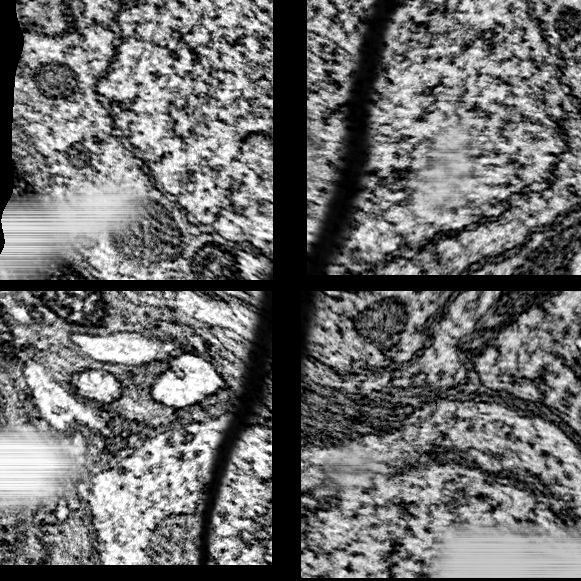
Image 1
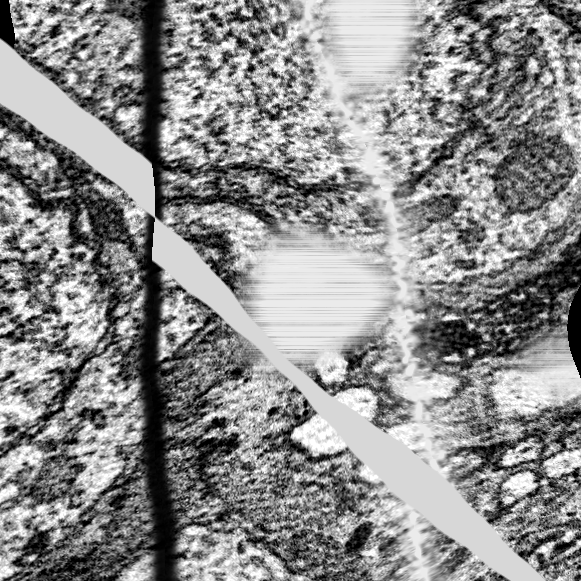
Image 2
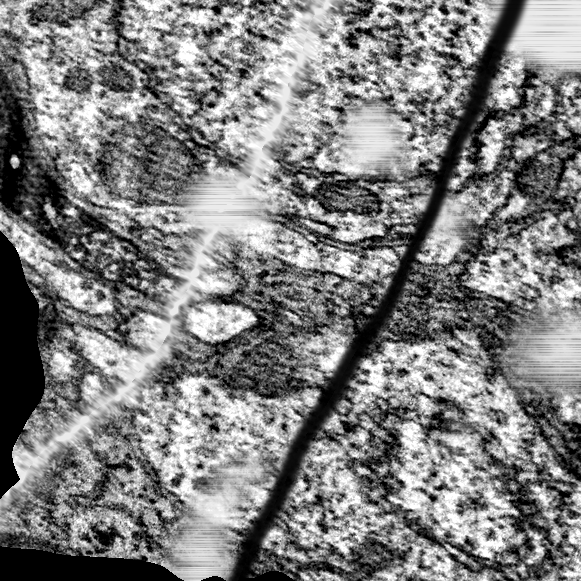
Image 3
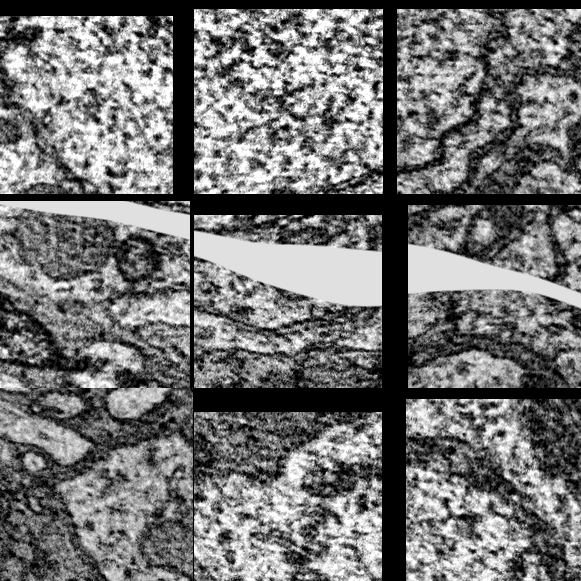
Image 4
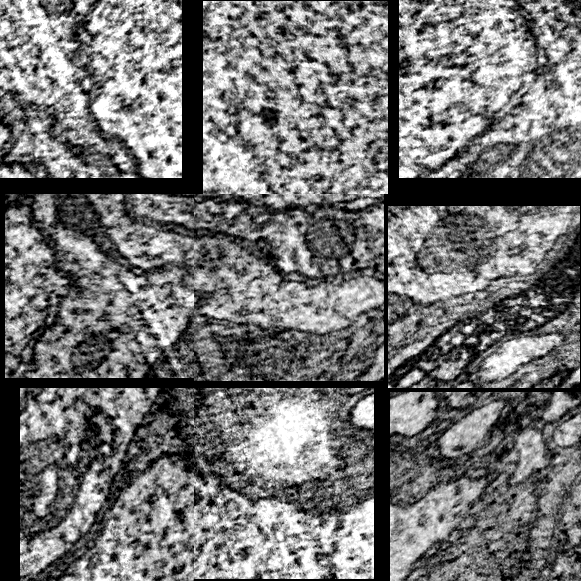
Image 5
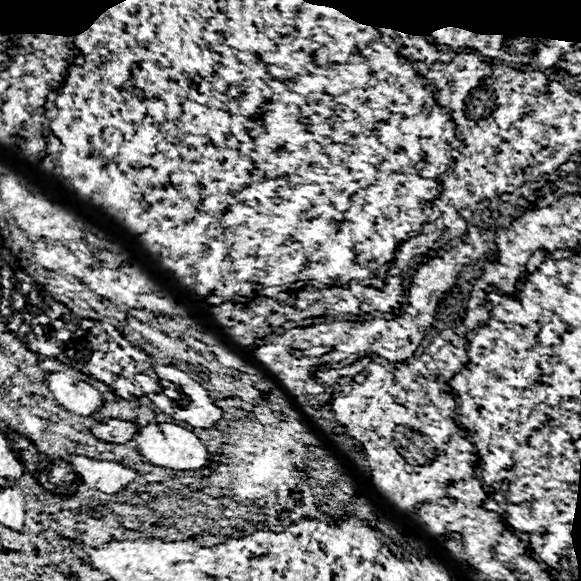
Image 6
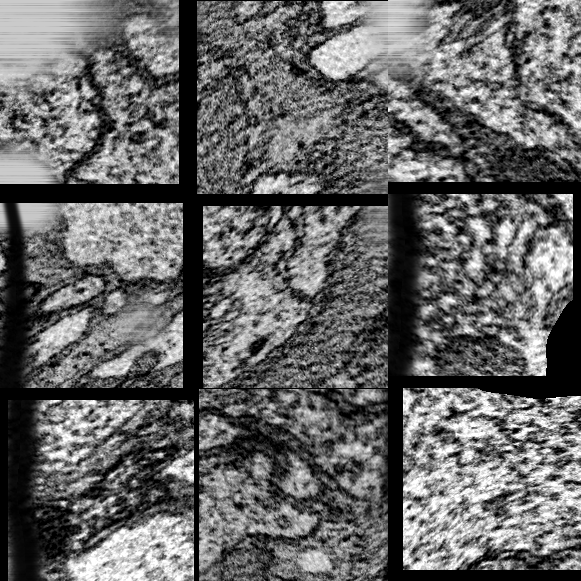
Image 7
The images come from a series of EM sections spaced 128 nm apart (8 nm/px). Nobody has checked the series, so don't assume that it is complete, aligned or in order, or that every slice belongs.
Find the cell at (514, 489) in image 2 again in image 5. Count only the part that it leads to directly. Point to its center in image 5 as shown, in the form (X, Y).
(531, 453)

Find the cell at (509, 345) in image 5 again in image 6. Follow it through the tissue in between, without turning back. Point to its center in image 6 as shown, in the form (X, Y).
(84, 401)

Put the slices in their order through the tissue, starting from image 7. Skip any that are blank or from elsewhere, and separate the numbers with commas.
7, 2, 6, 5, 3, 4, 1

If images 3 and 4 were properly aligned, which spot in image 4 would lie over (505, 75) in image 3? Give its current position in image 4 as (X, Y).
(453, 84)

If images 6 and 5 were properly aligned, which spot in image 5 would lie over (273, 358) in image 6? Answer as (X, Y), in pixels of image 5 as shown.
(266, 274)

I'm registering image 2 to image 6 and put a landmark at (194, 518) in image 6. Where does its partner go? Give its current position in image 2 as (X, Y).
(323, 508)

